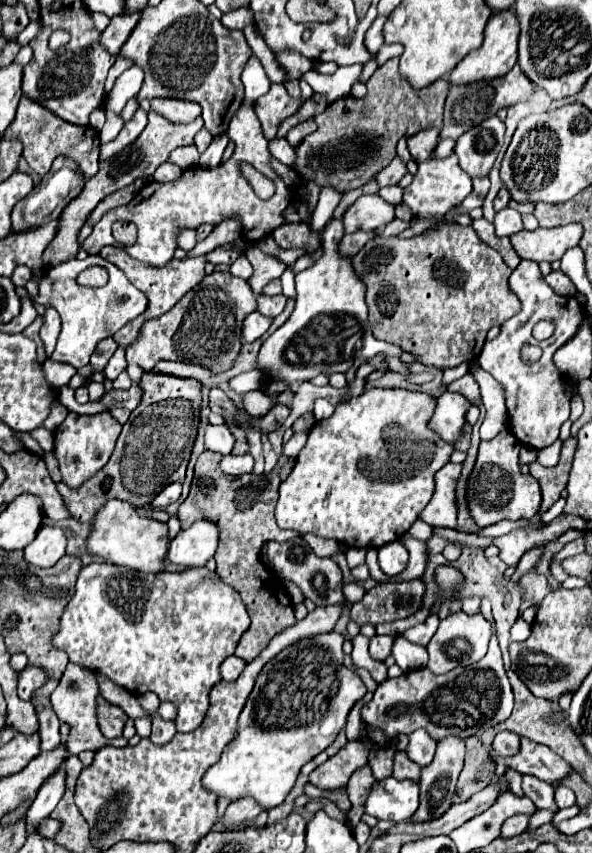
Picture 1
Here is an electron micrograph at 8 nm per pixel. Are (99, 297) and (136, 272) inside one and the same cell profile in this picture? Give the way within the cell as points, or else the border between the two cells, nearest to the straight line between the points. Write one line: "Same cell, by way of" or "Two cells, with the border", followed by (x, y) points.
Two cells, with the border (99, 253), (105, 260), (118, 266), (135, 285), (135, 288), (141, 290), (148, 300), (145, 312), (131, 320), (128, 324), (125, 324), (113, 337)

